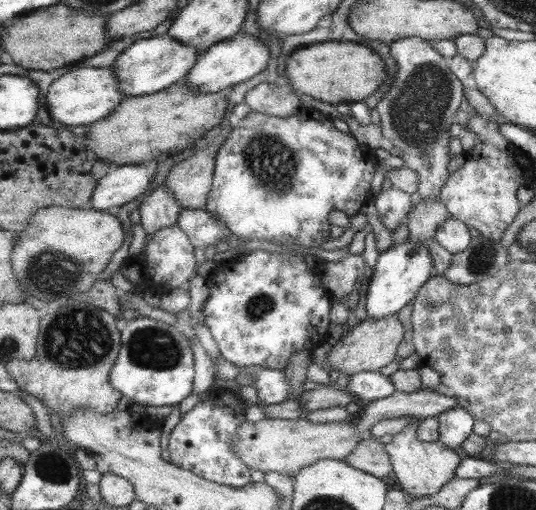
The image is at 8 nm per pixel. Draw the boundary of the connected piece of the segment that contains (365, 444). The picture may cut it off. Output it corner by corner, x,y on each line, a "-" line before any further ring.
366,437
344,462
379,479
388,476
392,470
389,457
383,452
383,444

